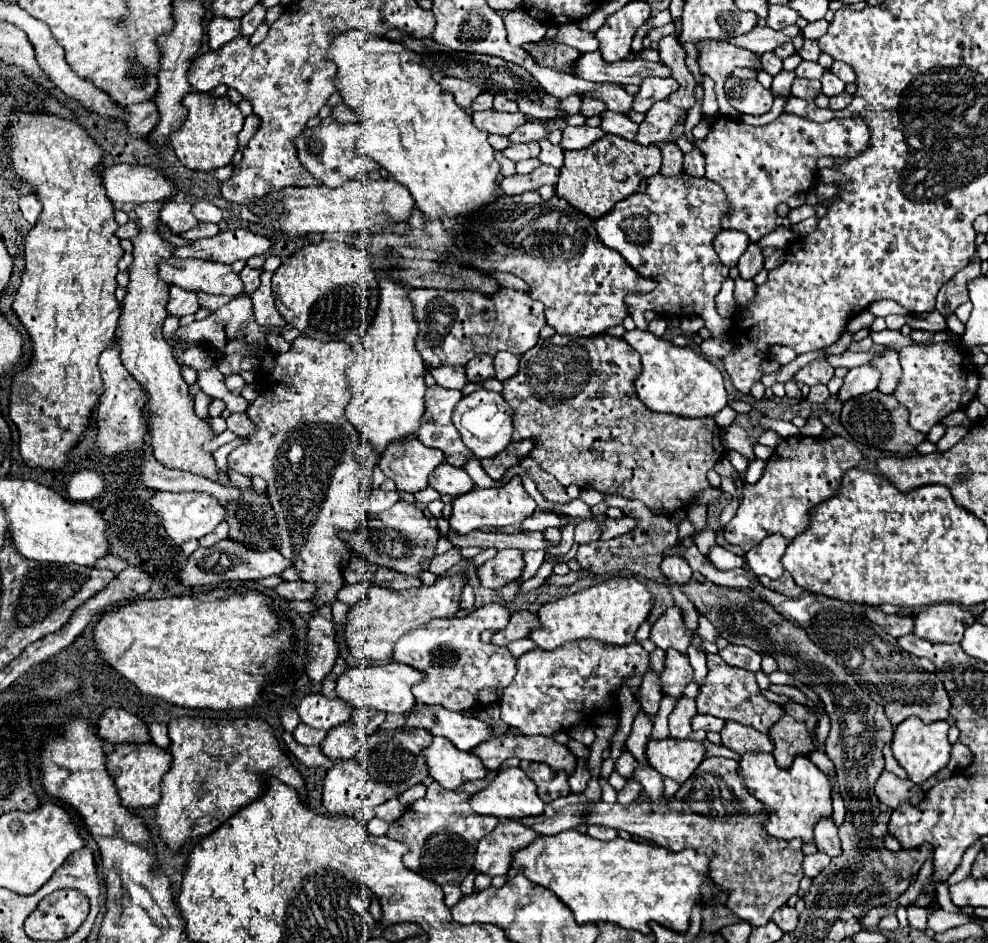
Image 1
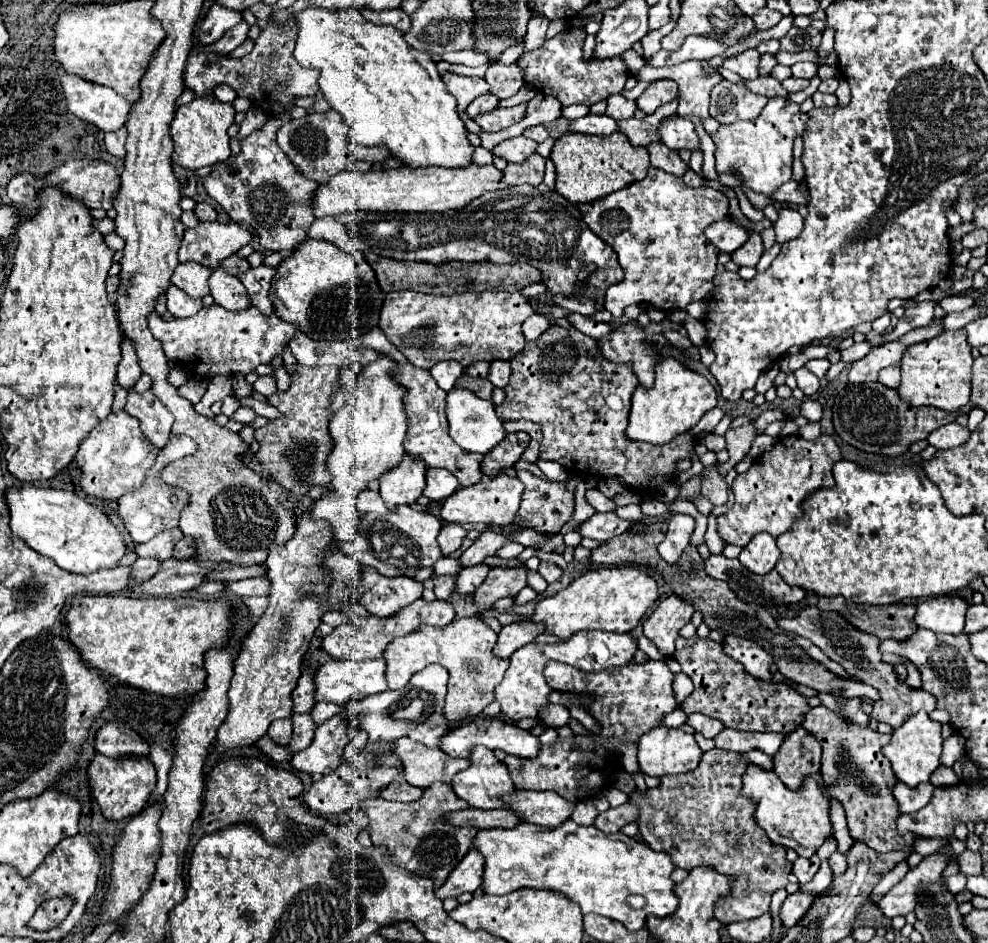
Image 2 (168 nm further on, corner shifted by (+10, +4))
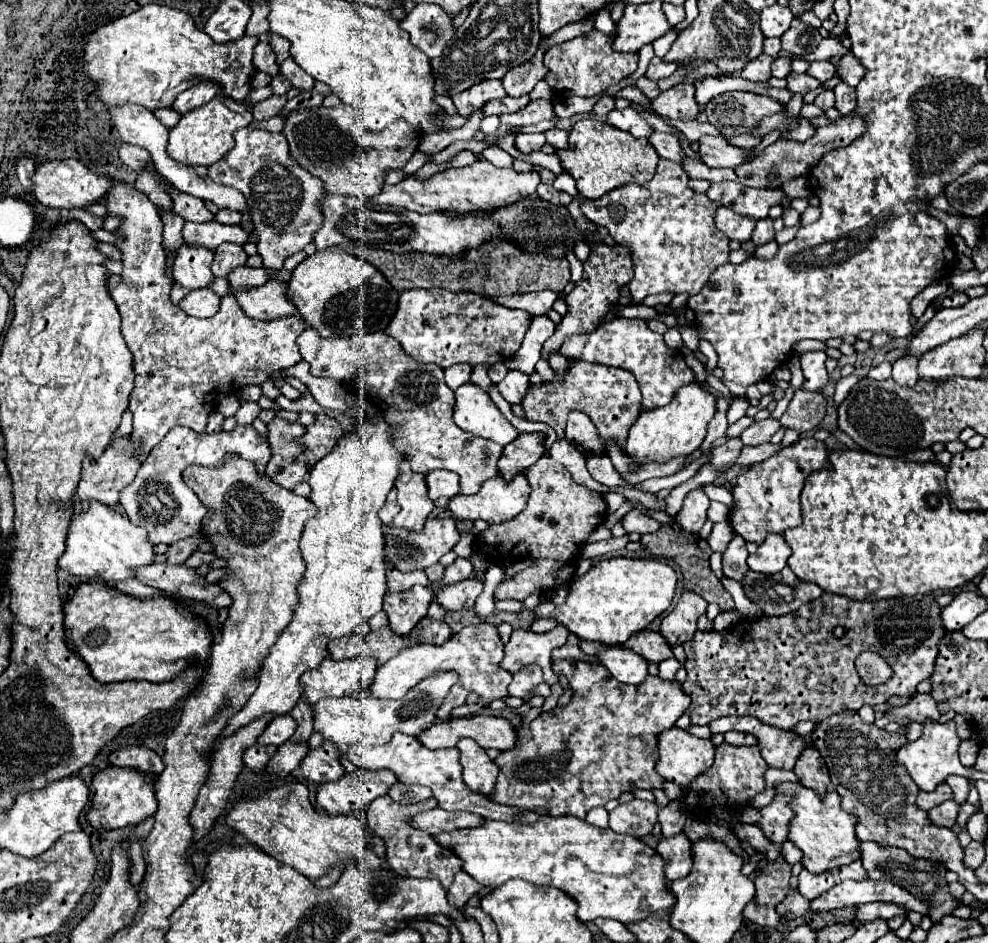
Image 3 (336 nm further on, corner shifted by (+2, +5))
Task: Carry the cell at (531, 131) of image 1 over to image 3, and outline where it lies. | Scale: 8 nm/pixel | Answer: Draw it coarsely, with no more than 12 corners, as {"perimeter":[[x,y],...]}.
{"perimeter":[[558,127],[546,131],[554,151],[568,149],[568,131]]}

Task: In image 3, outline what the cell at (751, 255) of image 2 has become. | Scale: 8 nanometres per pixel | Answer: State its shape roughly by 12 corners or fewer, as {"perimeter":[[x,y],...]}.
{"perimeter":[[758,219],[752,241],[764,245],[774,239],[772,219]]}

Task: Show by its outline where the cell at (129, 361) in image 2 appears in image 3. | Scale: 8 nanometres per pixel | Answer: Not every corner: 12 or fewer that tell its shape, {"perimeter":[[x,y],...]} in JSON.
{"perimeter":[[112,181],[122,253],[110,297],[136,389],[138,459],[214,399],[302,361],[298,315],[210,319],[170,301],[162,219]]}

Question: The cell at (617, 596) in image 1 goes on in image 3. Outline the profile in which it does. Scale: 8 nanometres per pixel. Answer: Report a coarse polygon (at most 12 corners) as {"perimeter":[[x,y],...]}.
{"perimeter":[[612,557],[572,583],[558,619],[584,641],[626,643],[670,607],[676,571]]}

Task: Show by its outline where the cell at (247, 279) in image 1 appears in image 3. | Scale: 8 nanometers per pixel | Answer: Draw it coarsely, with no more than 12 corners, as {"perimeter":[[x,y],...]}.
{"perimeter":[[222,243],[214,251],[210,271],[226,277],[244,265],[248,255],[242,245]]}

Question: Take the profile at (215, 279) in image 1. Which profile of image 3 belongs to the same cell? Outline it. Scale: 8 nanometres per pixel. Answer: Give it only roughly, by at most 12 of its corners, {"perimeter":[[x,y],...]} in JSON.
{"perimeter":[[270,279],[236,293],[246,315],[272,321],[296,315],[288,281]]}

